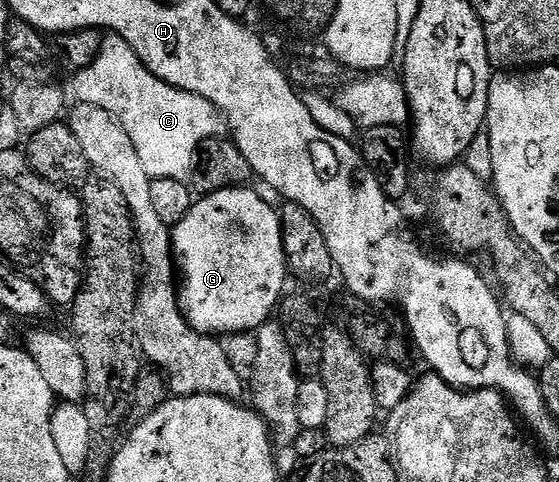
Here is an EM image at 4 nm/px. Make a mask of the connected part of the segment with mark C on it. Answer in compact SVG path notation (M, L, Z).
M107 35L103 39L103 47L97 59L89 67L78 70L79 93L82 104L101 107L117 118L123 125L124 131L129 135L135 150L137 151L143 169L147 176L172 177L178 181L187 181L189 166L193 158L199 152L199 146L203 142L216 136L215 129L221 123L220 114L211 102L196 93L187 93L184 89L178 89L172 85L166 85L157 75L148 71L147 65L137 55L137 51L124 37Z

